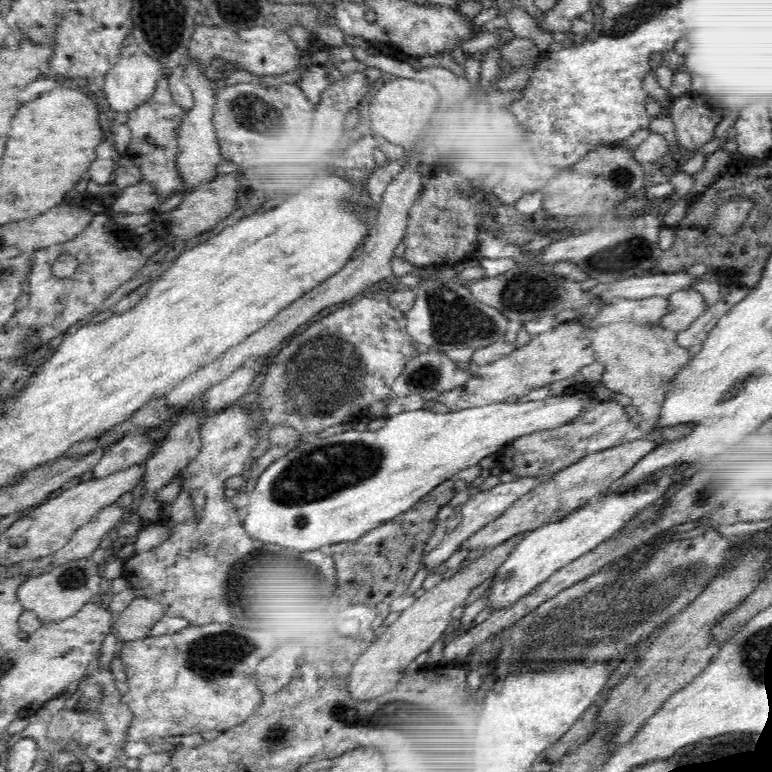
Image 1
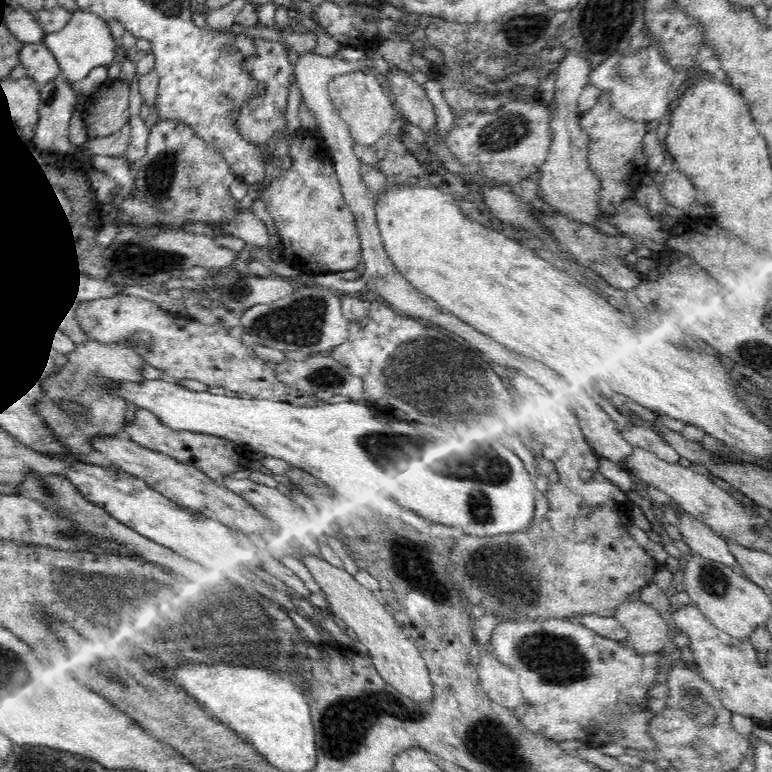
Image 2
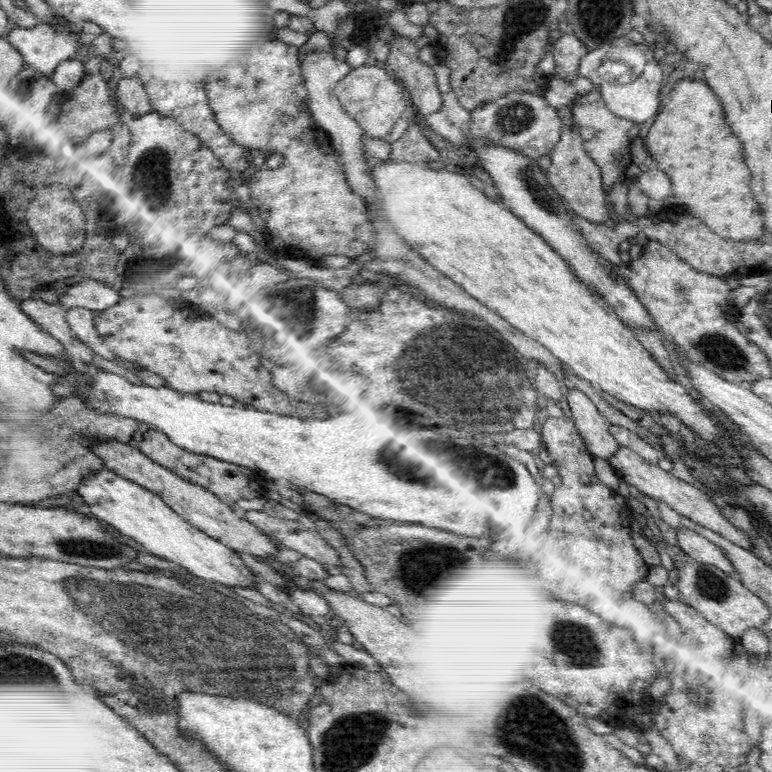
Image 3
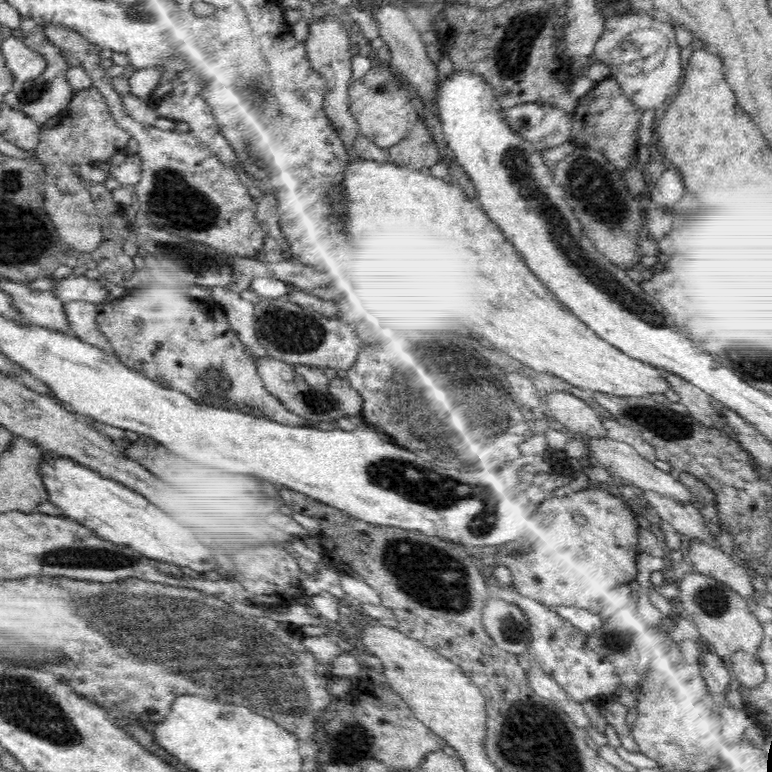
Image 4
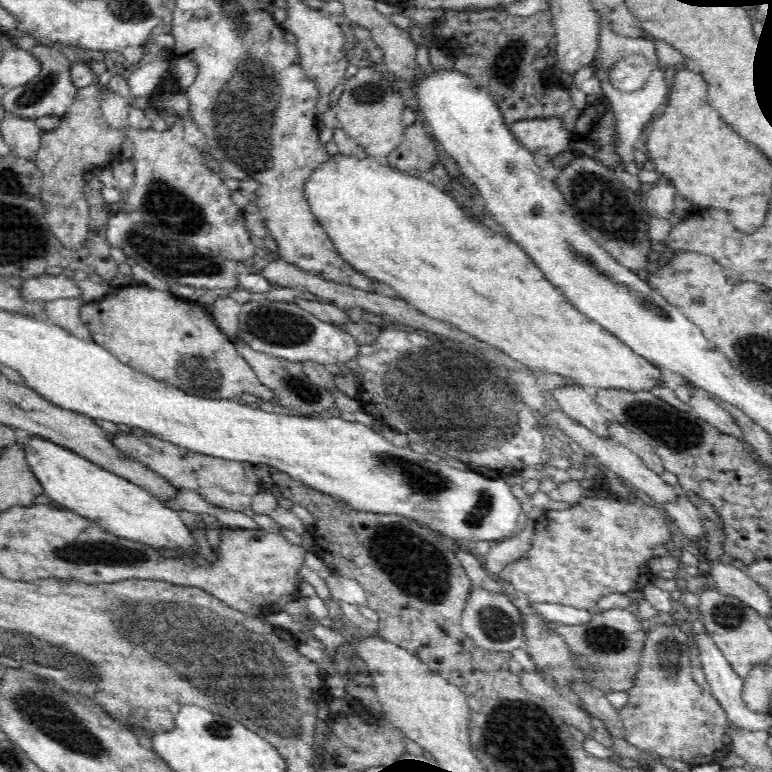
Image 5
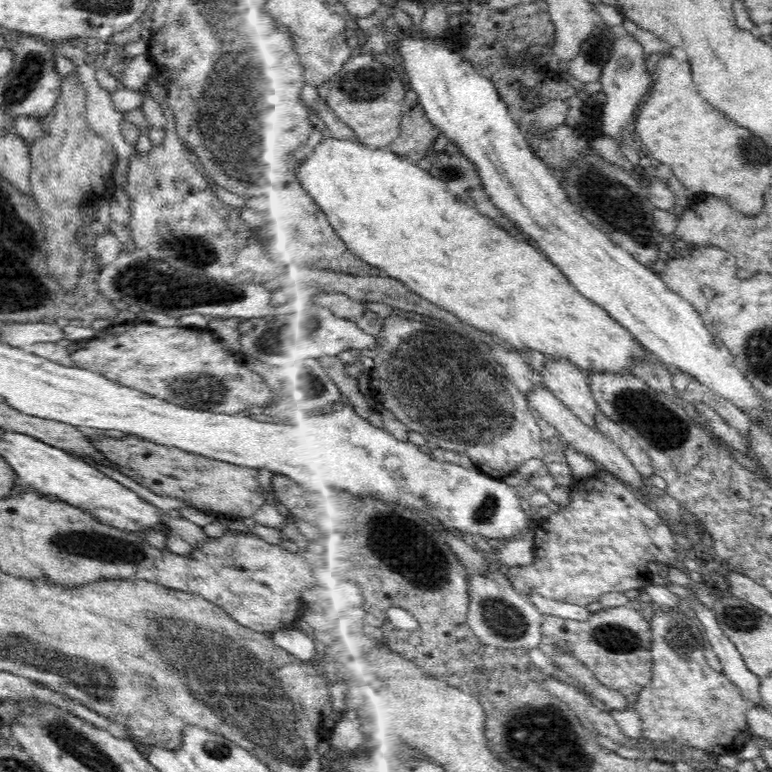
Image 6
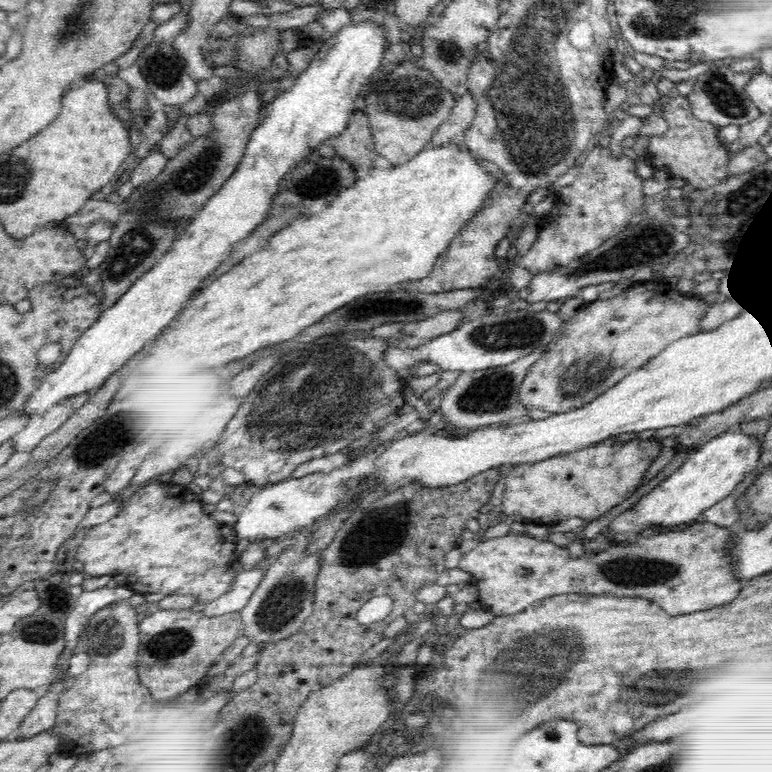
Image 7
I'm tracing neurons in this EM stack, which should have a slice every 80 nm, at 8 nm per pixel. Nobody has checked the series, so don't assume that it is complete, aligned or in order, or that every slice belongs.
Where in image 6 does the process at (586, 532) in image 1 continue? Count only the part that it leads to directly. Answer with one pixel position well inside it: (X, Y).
(54, 472)

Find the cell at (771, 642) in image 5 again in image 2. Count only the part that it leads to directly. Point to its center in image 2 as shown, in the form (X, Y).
(730, 601)

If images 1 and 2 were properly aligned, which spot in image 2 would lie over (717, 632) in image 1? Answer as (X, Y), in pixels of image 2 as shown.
(45, 647)

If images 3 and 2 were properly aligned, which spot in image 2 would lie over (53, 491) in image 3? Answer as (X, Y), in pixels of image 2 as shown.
(37, 480)

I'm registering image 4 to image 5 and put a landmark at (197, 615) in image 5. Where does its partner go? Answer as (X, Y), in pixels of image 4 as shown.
(198, 615)

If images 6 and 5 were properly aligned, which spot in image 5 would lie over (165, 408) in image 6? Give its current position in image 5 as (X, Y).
(166, 397)

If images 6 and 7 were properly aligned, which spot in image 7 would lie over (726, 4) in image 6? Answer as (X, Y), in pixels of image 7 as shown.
(29, 30)

